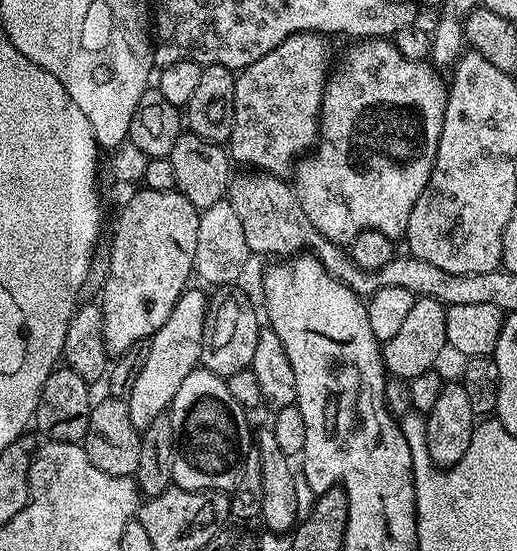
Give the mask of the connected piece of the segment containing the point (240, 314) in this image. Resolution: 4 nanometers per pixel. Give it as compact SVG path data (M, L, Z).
M222 287L215 297L211 296L206 311L202 335L201 368L215 373L217 377L231 377L236 371L249 369L252 354L256 351L256 339L260 328L260 313L254 310L250 297L242 287Z

